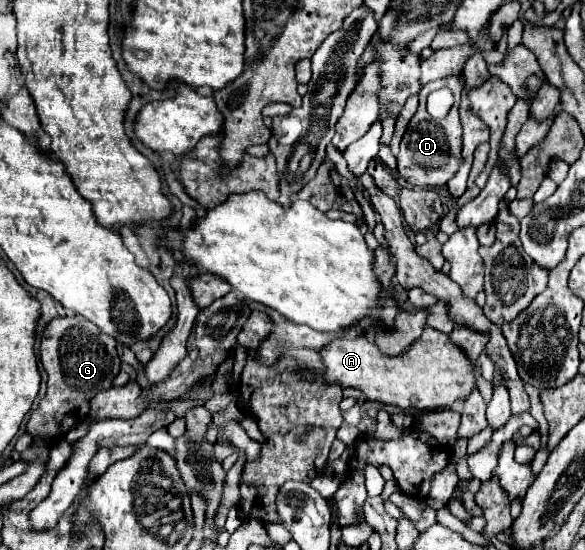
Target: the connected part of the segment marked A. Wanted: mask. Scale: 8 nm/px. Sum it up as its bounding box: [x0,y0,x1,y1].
[322,327,476,411]

